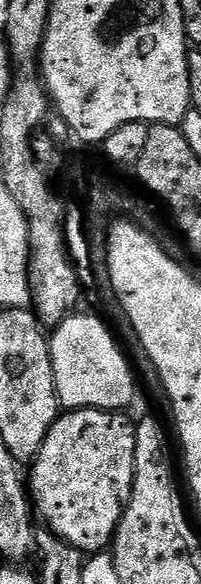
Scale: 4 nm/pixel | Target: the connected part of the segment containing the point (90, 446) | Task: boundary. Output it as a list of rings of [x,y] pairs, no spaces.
[[[80,409],[60,413],[59,419],[49,428],[49,436],[39,449],[39,456],[30,467],[29,497],[34,509],[44,518],[46,529],[61,540],[88,555],[106,551],[112,545],[125,504],[131,498],[135,483],[135,427],[123,412]]]

